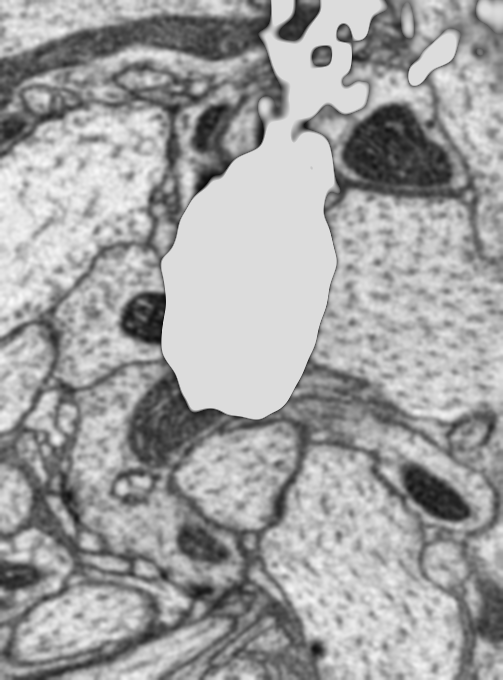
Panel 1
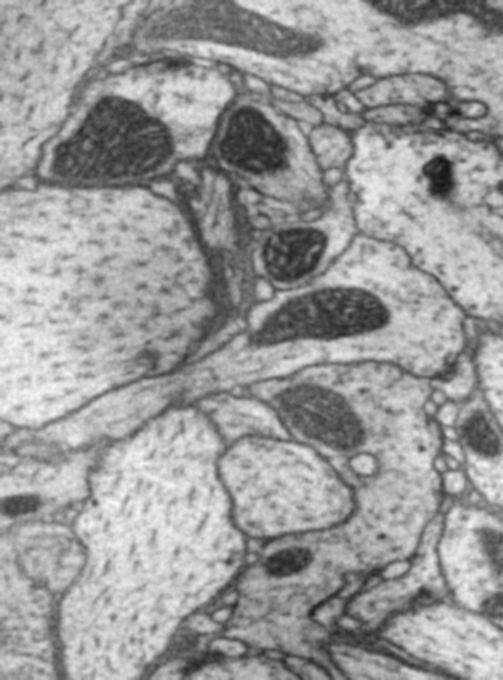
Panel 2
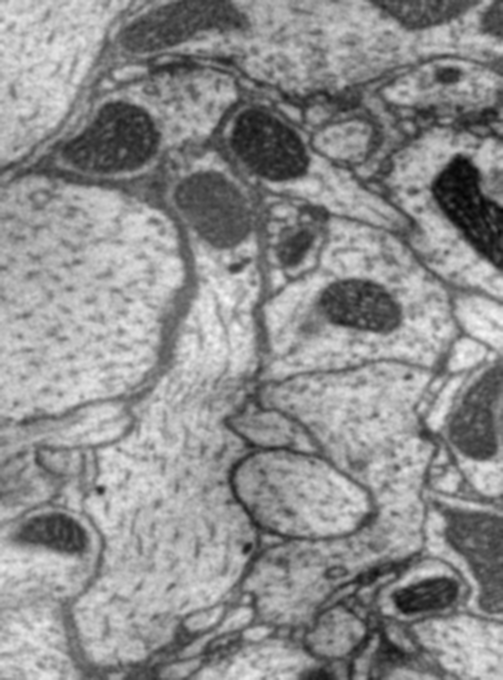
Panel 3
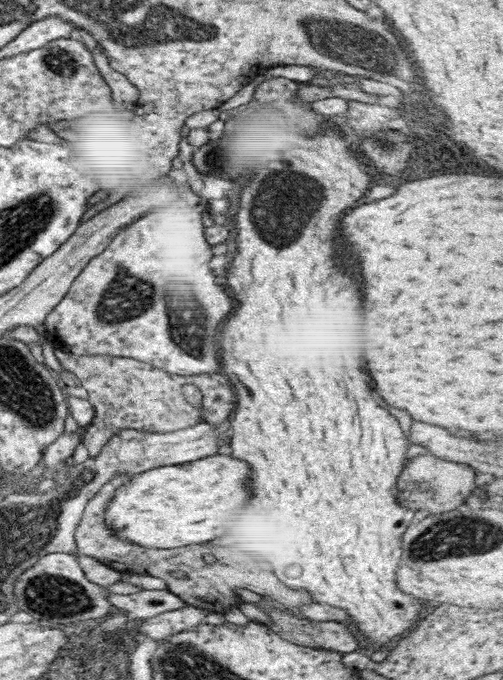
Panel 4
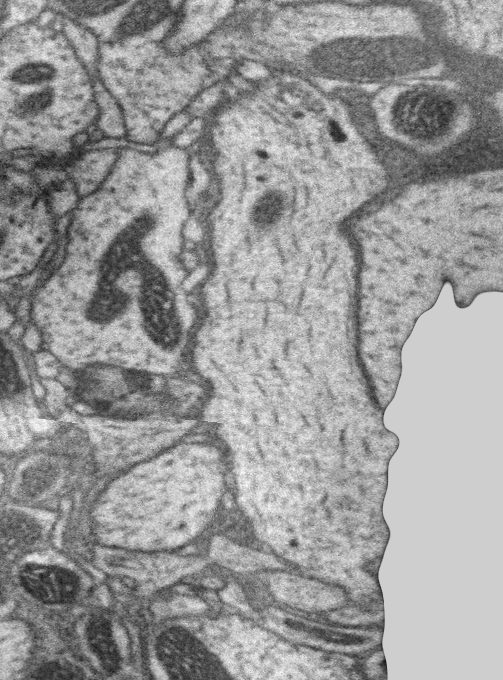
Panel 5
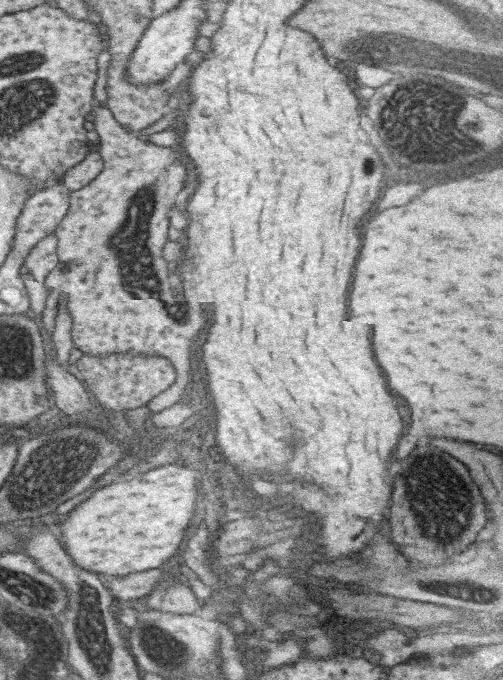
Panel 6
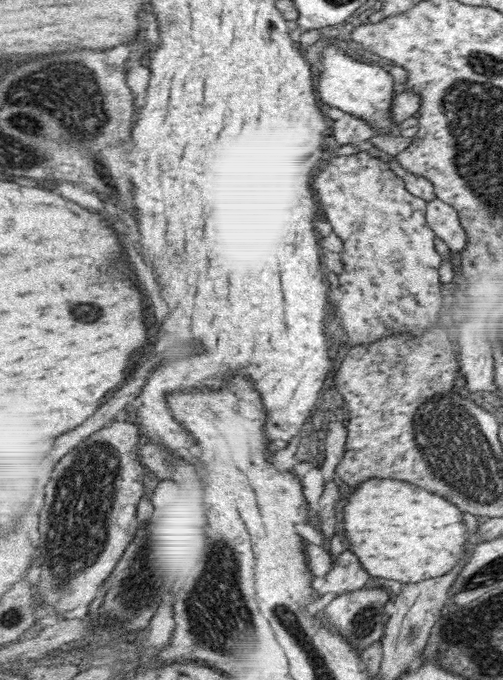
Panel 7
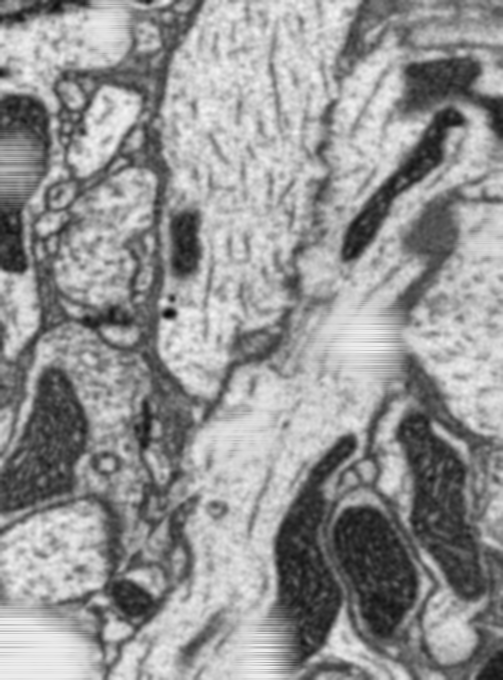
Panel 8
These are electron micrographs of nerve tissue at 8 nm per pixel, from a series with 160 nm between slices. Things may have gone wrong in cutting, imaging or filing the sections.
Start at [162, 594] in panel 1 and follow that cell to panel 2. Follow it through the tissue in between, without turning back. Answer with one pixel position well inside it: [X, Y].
[424, 585]

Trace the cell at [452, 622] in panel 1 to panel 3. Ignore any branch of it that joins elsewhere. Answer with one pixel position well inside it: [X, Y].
[165, 502]

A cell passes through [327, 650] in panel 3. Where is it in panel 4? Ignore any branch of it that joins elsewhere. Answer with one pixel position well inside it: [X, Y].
[160, 627]

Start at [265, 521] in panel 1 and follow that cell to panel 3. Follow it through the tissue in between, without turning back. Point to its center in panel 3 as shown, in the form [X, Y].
[291, 494]

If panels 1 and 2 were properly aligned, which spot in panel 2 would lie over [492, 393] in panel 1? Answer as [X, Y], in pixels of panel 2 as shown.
[5, 390]

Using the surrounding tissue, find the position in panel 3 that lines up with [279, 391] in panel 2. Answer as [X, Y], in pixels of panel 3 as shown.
[275, 395]

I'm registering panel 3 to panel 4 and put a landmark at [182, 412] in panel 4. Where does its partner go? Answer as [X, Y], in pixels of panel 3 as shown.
[319, 411]

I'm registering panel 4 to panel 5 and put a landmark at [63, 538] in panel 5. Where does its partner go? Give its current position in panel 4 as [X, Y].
[55, 544]

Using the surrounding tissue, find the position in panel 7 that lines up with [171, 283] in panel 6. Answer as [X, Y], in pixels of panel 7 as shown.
[319, 286]

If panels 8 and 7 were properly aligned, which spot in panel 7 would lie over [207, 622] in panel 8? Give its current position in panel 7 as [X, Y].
[306, 631]

